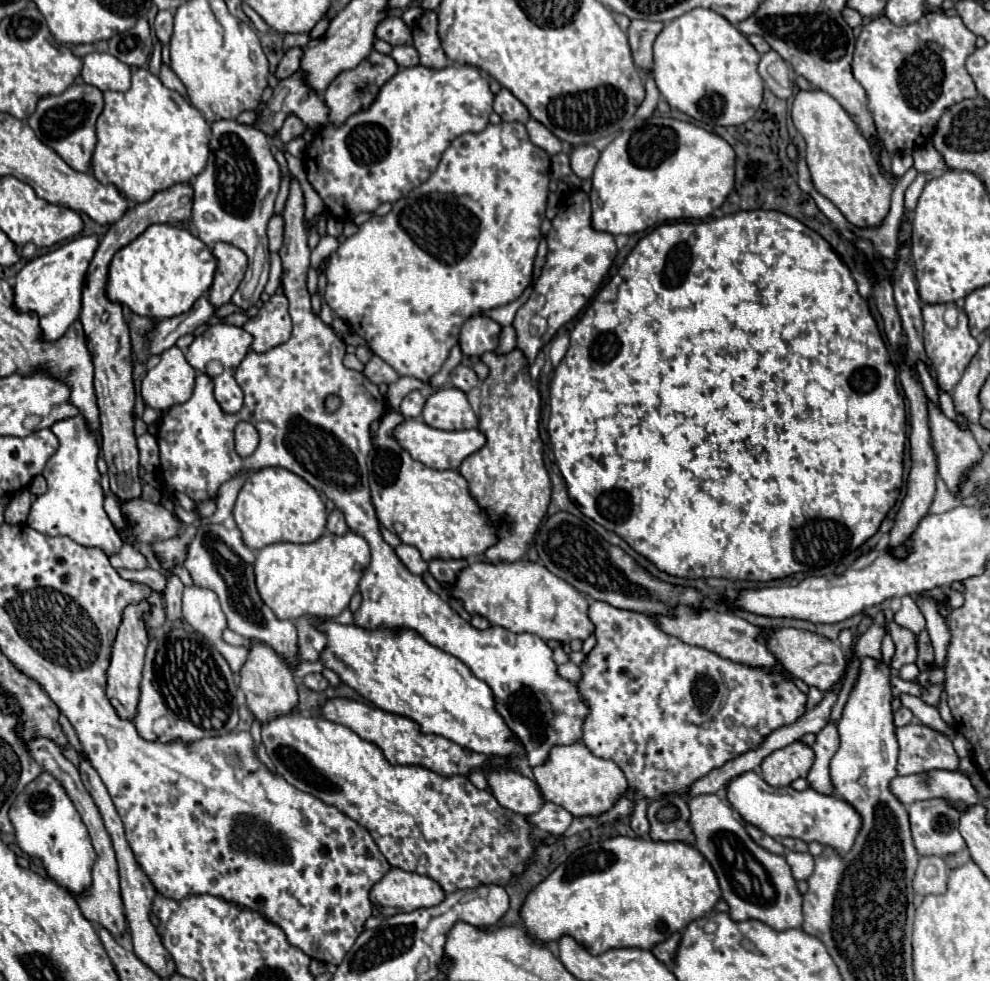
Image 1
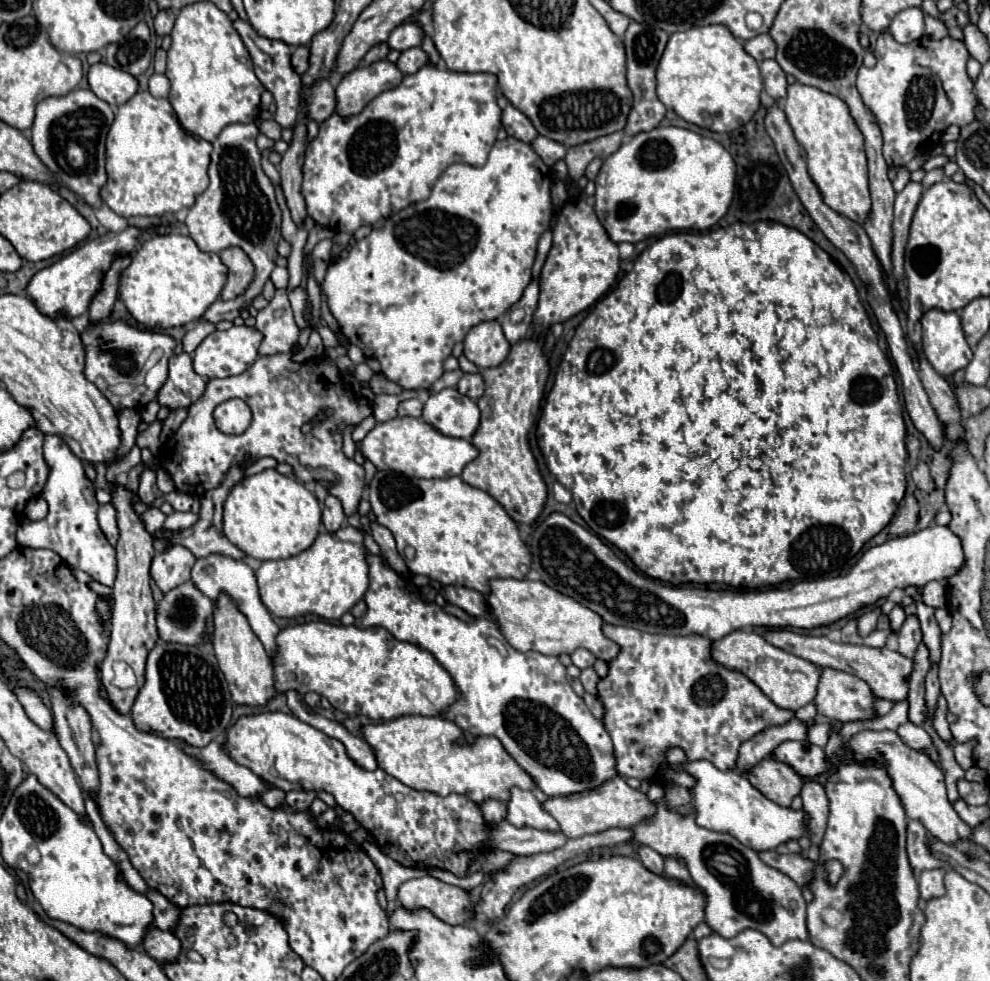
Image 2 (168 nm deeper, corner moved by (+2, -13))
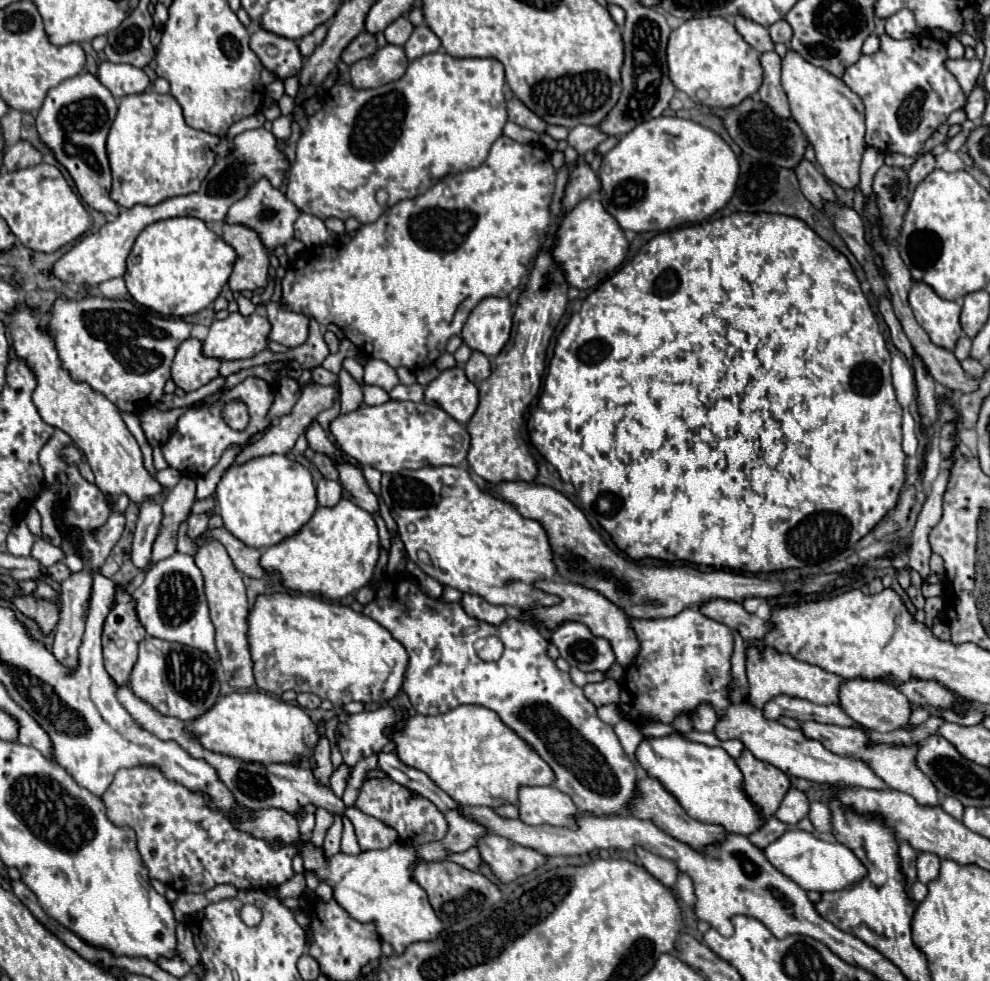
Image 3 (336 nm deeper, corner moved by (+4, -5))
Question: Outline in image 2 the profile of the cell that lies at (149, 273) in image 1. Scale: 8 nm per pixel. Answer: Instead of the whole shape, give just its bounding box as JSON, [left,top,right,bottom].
[119,232,227,330]

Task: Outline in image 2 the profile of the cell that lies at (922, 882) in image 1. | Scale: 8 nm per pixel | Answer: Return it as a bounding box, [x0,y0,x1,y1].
[919,868,945,900]

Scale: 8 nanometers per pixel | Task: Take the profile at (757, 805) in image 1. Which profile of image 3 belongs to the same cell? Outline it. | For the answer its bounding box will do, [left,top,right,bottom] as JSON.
[635,732,763,836]

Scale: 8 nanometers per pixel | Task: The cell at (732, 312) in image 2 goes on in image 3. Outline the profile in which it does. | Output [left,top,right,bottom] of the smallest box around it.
[529,212,905,574]

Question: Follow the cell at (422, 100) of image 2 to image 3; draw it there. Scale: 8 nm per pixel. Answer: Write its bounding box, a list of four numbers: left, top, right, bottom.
[287,52,507,224]

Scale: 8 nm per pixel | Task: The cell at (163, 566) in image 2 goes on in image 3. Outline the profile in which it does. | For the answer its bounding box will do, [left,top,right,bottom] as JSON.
[189,512,209,540]

